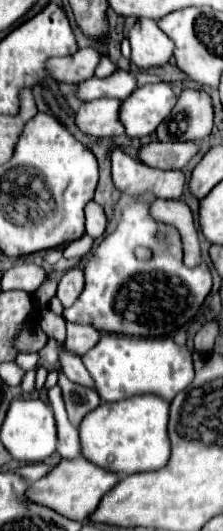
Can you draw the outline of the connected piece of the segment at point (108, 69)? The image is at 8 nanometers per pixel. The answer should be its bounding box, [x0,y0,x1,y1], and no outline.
[95,53,119,77]

